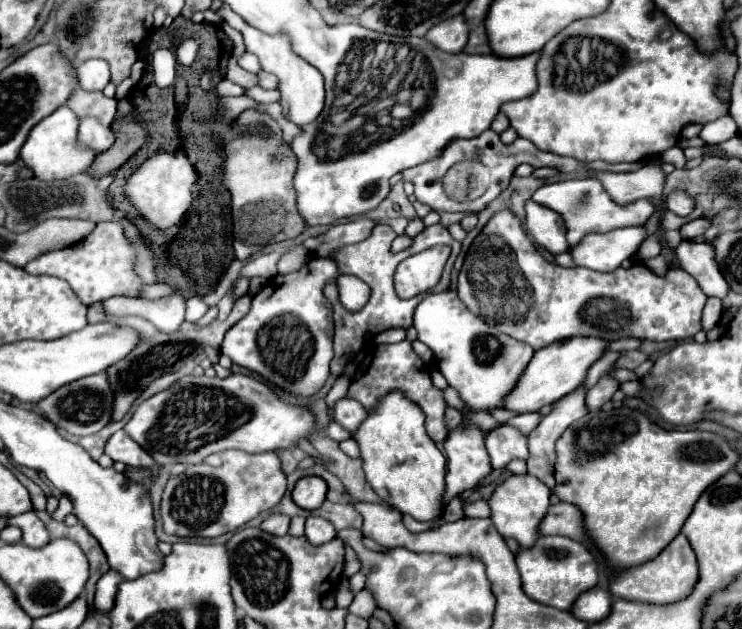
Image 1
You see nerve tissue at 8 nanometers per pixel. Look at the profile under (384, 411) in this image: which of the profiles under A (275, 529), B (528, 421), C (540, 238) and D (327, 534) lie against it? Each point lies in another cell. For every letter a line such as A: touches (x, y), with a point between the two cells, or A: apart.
A: apart
B: apart
C: apart
D: apart

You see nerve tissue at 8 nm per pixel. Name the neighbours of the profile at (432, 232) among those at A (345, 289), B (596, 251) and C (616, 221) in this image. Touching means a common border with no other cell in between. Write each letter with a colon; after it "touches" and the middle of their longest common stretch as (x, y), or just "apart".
A: touches (359, 279)
B: apart
C: apart

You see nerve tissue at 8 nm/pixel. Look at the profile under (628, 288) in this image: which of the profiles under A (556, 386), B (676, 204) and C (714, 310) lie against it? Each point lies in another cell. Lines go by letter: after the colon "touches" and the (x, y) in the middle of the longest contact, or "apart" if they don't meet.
A: touches (573, 337)
B: apart
C: touches (702, 313)

